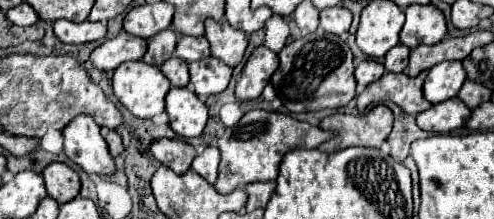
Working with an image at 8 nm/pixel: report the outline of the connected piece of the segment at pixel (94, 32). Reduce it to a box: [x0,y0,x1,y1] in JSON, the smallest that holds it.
[53,20,107,44]

